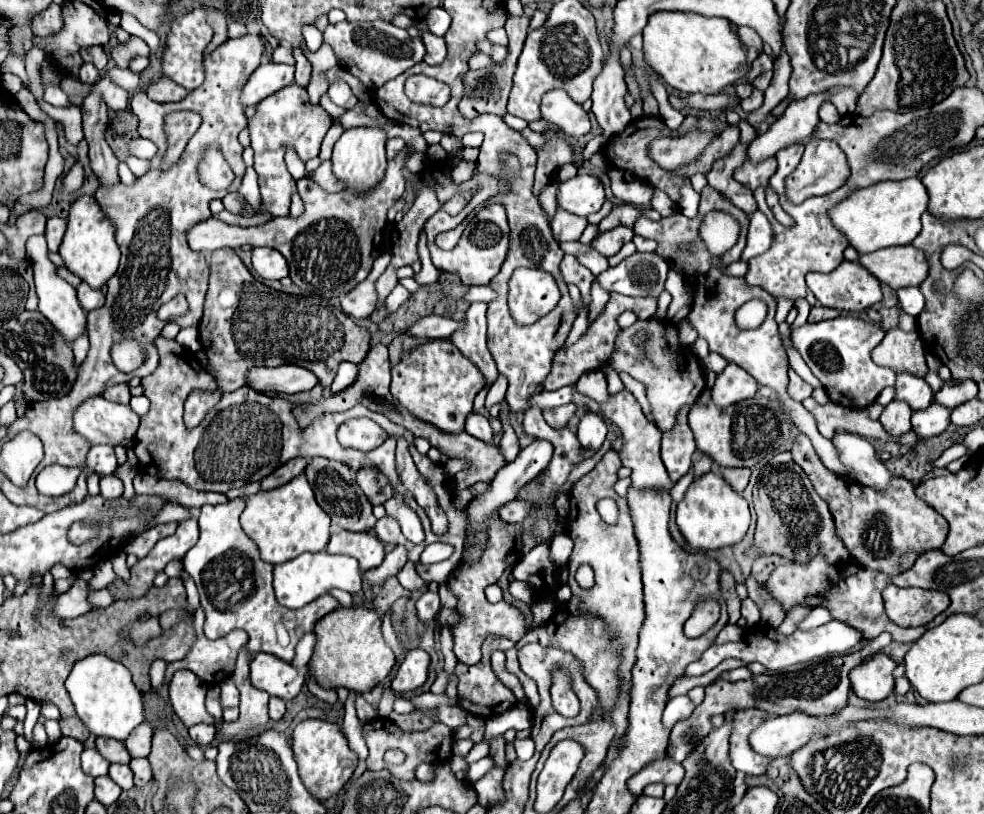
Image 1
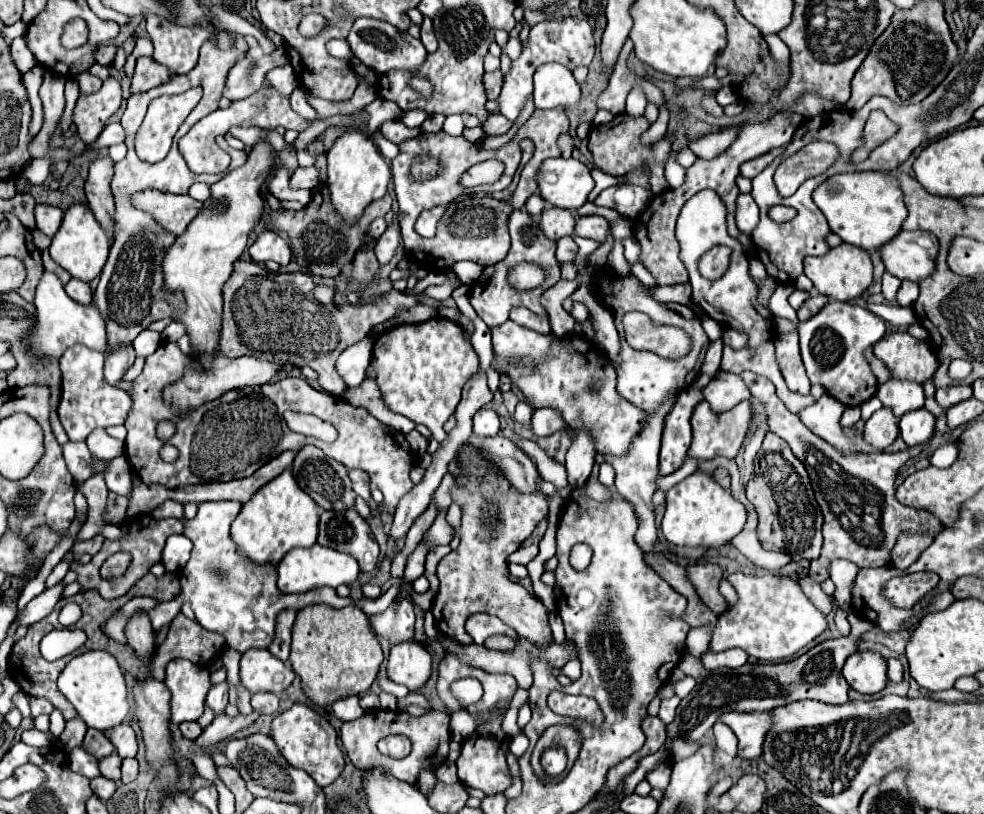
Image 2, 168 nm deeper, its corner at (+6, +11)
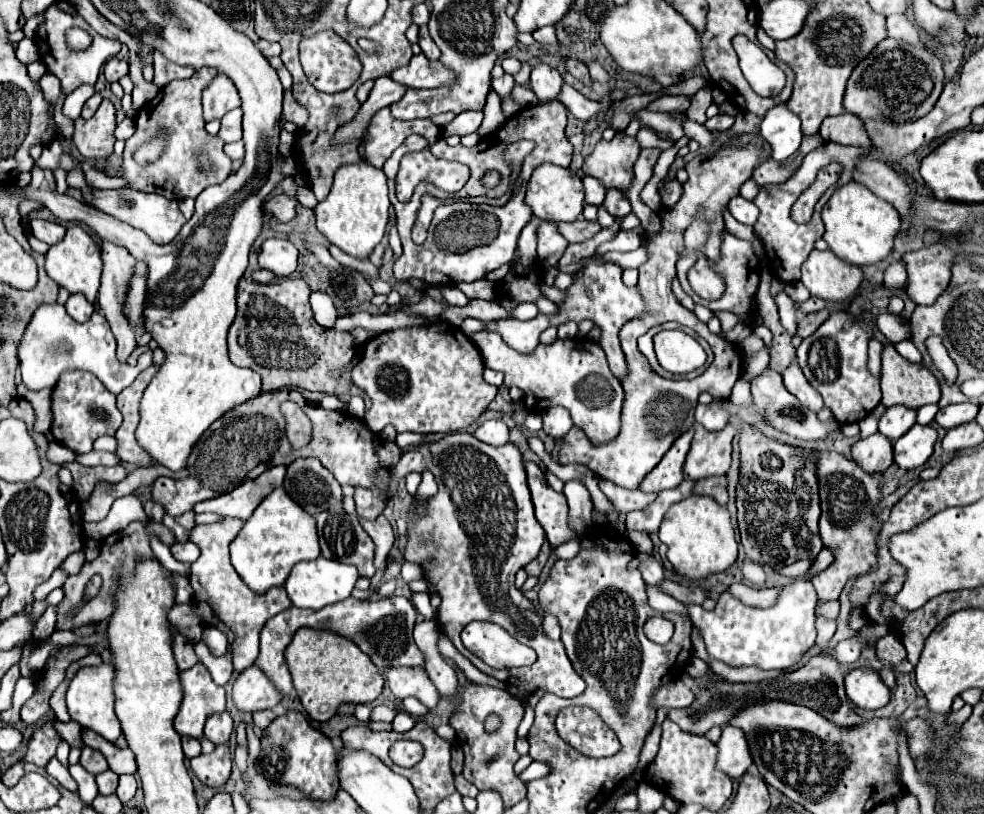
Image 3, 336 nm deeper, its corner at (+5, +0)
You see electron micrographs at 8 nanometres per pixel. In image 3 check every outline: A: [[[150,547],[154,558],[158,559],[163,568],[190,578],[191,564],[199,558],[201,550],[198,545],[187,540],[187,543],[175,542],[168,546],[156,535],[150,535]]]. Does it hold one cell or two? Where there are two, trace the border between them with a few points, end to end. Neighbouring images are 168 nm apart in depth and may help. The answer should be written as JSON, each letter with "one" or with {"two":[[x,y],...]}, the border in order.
{"A":{"two":[[170,546],[170,552],[178,560],[190,564]]}}

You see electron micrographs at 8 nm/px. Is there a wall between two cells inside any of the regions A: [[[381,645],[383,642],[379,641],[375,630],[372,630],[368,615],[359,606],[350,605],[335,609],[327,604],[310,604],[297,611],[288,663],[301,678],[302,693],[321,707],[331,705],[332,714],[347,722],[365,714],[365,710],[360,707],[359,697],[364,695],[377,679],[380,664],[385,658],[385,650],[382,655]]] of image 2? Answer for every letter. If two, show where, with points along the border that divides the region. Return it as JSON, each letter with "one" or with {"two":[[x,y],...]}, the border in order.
{"A":{"two":[[359,696],[352,694],[340,697],[330,704]]}}

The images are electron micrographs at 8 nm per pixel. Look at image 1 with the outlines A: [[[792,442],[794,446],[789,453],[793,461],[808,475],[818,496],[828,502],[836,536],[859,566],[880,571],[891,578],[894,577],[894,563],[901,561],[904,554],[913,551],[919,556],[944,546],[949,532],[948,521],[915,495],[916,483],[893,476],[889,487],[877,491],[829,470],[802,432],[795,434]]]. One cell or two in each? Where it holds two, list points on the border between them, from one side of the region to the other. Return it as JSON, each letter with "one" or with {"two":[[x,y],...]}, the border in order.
{"A":"one"}

